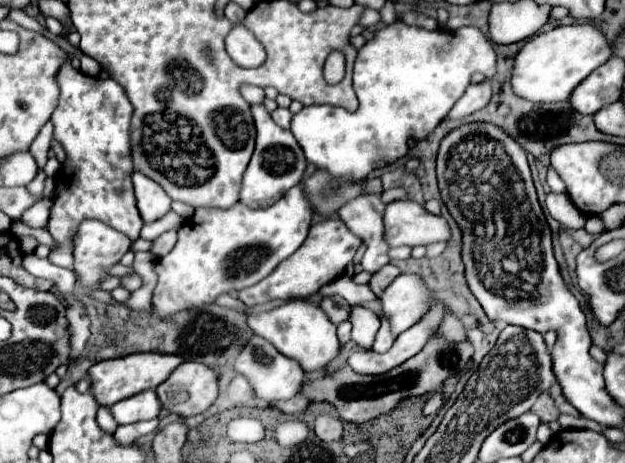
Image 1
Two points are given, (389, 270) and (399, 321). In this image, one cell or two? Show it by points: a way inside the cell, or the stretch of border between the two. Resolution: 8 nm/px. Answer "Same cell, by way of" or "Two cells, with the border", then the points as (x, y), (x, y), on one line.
Two cells, with the border (379, 298), (383, 294), (383, 291), (400, 274), (402, 274)

